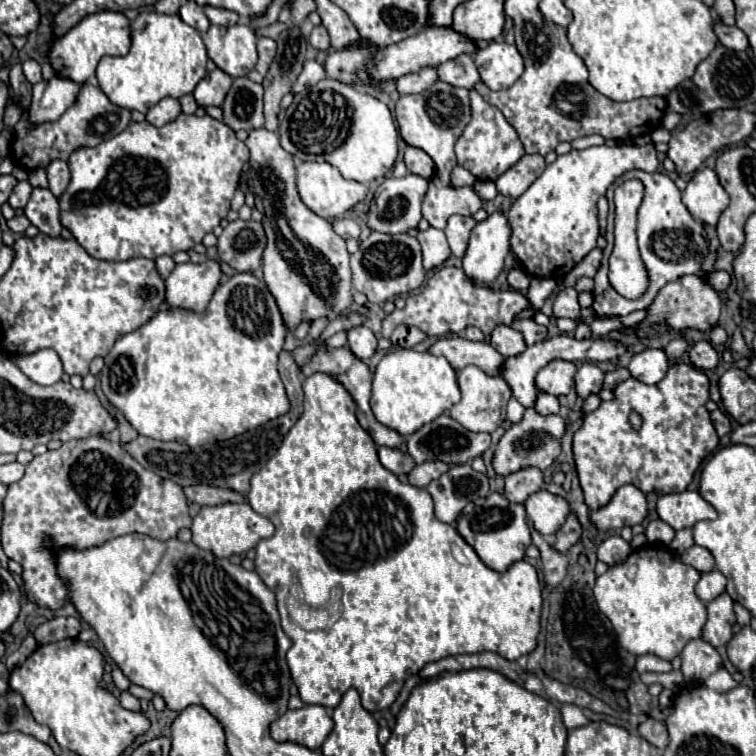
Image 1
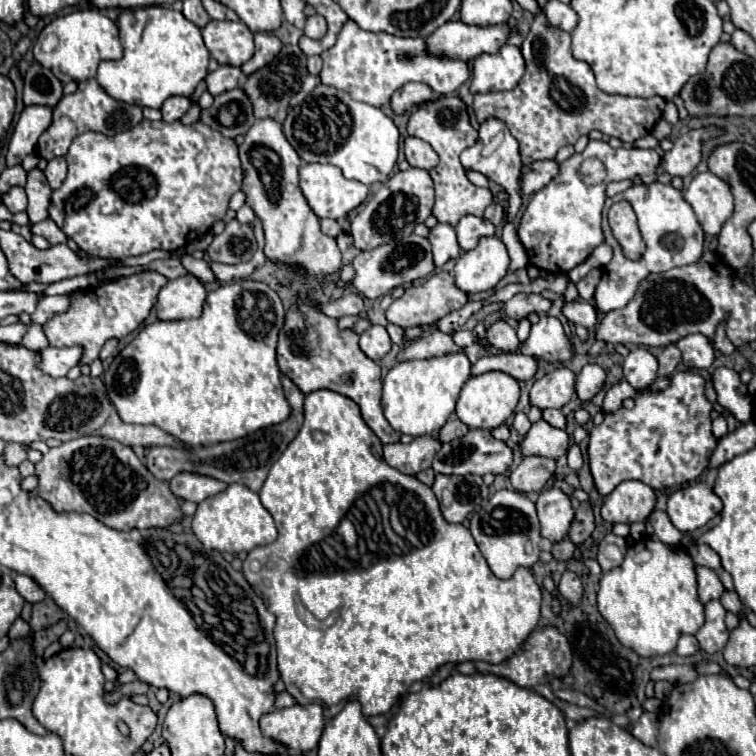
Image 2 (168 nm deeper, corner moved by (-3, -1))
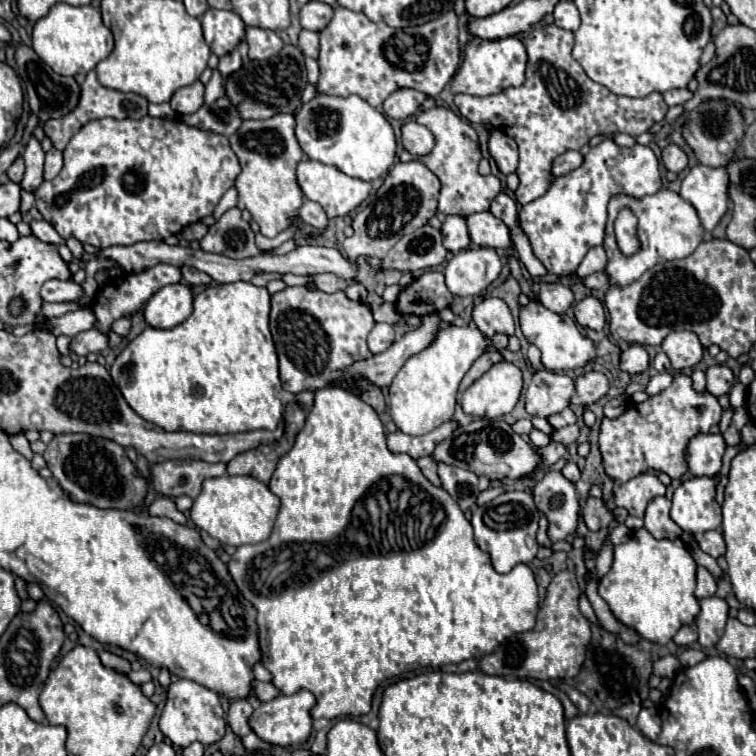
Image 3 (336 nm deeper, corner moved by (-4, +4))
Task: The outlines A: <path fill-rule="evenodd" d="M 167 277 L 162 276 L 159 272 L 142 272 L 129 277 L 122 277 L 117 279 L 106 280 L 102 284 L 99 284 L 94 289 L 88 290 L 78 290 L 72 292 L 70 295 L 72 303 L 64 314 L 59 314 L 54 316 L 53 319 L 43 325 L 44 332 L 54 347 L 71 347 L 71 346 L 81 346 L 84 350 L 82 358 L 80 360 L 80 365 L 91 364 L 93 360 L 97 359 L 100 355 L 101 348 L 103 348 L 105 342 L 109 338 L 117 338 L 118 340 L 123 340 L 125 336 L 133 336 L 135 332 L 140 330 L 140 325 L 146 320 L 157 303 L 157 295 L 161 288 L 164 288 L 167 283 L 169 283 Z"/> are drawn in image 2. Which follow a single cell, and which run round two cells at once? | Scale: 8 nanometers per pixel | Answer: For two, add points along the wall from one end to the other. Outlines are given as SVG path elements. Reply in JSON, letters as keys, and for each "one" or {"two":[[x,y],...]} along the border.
{"A":"one"}

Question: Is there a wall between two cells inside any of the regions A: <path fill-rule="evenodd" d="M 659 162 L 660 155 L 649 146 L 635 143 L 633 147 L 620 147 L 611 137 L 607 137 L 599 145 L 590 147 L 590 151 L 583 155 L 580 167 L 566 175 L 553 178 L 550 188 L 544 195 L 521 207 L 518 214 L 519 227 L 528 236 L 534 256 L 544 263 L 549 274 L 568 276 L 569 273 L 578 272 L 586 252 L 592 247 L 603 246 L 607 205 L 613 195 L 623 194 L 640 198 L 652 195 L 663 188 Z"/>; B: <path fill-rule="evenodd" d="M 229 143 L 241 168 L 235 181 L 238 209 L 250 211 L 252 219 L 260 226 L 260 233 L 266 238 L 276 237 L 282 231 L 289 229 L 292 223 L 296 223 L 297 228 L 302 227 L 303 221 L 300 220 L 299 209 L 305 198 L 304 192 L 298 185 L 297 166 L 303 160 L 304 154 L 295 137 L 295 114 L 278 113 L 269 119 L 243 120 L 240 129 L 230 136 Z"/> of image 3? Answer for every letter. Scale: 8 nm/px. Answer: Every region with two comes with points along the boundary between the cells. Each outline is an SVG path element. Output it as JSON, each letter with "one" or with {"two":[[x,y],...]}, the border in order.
{"A":"one","B":"one"}

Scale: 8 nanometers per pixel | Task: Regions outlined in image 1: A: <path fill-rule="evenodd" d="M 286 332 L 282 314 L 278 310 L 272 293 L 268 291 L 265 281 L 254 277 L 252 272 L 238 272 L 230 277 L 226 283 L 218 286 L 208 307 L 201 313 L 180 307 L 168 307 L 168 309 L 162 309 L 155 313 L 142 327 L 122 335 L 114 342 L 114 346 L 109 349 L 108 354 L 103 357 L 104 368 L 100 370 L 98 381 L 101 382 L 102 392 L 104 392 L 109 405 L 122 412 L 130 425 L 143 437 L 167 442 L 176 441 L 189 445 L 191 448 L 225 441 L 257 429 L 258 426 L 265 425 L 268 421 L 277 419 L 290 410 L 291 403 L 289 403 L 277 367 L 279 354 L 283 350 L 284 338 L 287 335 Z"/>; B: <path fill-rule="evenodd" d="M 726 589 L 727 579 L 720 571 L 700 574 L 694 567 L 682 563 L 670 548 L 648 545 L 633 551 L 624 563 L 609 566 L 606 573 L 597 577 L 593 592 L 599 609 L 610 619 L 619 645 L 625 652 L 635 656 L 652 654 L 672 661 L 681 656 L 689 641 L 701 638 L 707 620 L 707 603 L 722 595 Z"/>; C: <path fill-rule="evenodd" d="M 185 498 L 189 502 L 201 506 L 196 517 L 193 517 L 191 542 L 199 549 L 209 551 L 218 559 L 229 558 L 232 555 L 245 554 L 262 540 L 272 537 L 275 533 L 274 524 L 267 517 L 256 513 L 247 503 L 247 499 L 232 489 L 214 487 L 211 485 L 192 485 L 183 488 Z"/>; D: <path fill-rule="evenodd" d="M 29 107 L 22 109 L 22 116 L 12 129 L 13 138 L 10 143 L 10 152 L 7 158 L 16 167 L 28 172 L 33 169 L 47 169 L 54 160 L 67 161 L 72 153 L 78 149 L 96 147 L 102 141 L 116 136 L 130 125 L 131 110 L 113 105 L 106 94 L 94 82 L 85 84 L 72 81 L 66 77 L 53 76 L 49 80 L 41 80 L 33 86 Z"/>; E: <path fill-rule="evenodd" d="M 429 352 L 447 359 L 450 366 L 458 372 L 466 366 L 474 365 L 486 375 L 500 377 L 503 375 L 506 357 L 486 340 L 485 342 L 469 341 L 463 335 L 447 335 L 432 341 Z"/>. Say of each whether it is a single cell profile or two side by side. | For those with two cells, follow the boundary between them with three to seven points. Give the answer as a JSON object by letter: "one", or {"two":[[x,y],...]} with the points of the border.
{"A":"one","B":{"two":[[701,574],[695,584],[694,591],[706,603]]},"C":{"two":[[246,502],[224,502],[201,506]]},"D":{"two":[[83,84],[75,100],[55,120],[35,123],[29,118],[29,107]]},"E":"one"}

